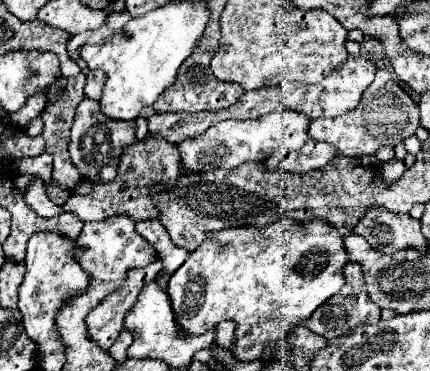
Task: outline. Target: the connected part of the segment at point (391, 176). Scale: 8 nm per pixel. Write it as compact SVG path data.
M391 160L391 162L387 162L387 164L381 164L381 172L383 172L383 178L387 178L389 182L395 182L397 178L401 178L403 176L403 172L405 172L405 164L401 162L401 160Z

